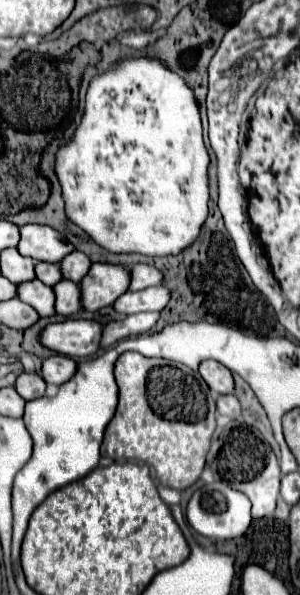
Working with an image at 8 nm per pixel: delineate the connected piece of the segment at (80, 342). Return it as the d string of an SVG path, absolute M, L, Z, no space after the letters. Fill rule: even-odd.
M68 319L46 325L38 341L50 351L66 357L90 357L98 351L102 325L86 319Z

